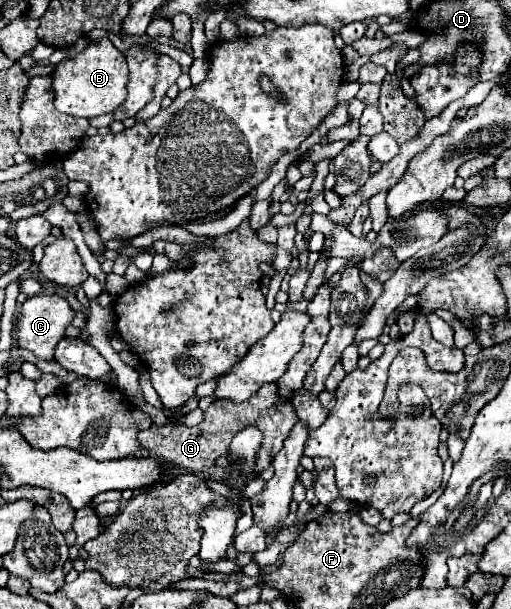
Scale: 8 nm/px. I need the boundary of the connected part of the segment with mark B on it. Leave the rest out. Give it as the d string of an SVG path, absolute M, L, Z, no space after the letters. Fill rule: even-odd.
M100 37L78 53L76 57L62 59L52 71L54 107L62 113L74 117L96 117L102 113L112 113L126 99L128 65L122 51L118 51L110 39Z

